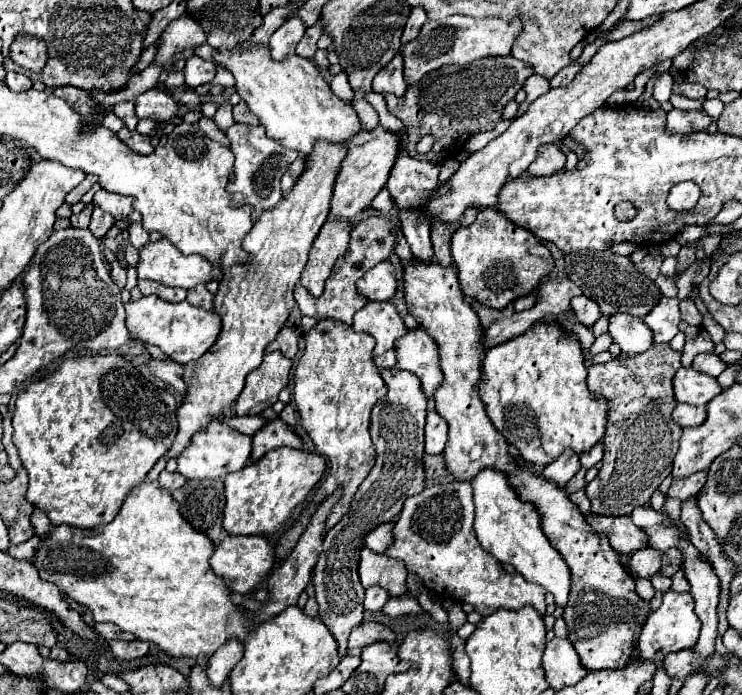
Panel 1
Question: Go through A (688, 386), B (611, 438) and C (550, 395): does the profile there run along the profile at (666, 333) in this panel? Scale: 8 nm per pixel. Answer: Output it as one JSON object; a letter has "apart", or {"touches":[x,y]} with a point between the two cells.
{"A":"apart","B":{"touches":[660,343]},"C":"apart"}

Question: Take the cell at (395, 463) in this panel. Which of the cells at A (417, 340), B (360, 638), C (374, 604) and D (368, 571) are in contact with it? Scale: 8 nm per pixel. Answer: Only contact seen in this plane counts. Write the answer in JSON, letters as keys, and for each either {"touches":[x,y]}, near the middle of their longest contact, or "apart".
{"A":{"touches":[417,378]},"B":{"touches":[350,632]},"C":{"touches":[364,600]},"D":{"touches":[358,569]}}

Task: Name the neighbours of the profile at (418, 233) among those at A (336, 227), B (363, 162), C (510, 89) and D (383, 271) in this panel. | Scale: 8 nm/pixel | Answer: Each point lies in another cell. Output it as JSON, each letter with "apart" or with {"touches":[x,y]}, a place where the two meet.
{"A":"apart","B":{"touches":[394,166]},"C":{"touches":[420,159]},"D":"apart"}

